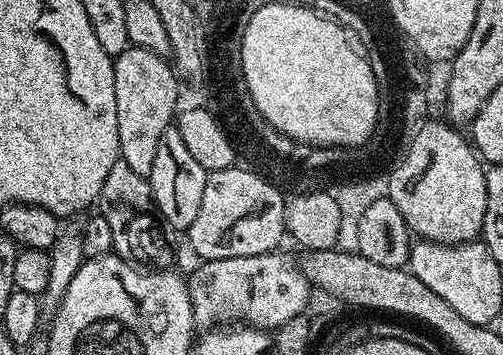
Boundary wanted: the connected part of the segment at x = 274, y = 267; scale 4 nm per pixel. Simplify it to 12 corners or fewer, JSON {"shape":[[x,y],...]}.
{"shape":[[299,260],[199,262],[195,324],[277,329],[307,310]]}

